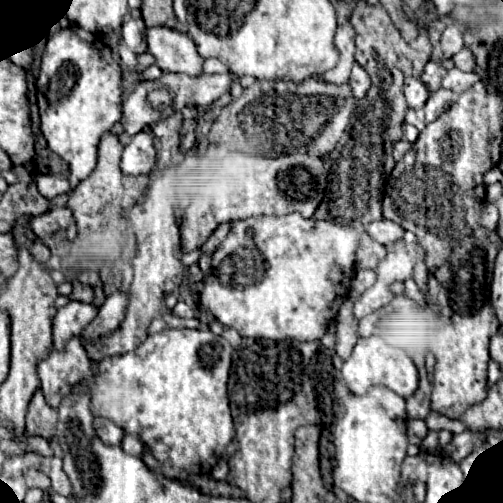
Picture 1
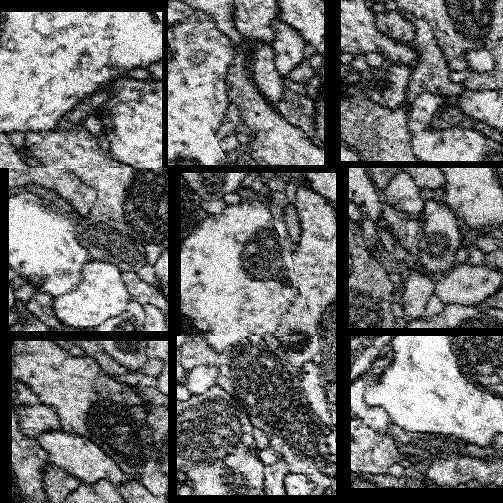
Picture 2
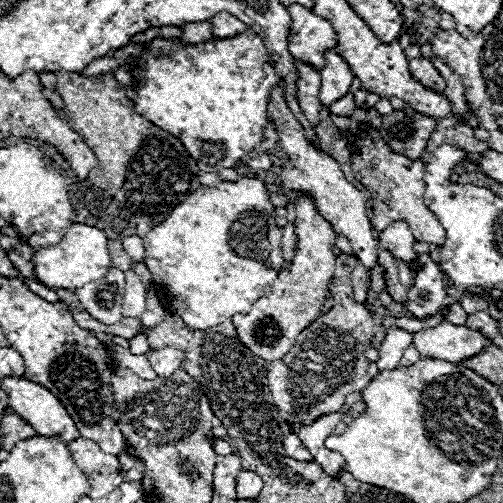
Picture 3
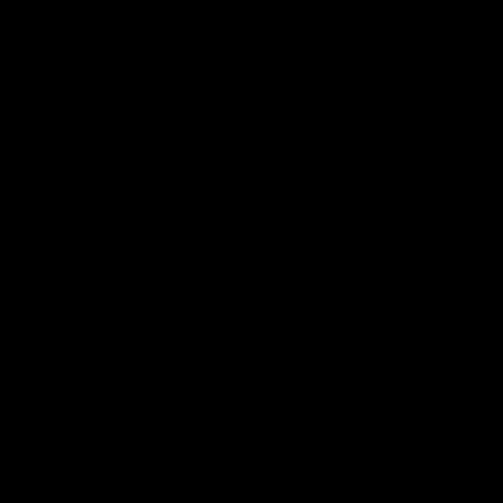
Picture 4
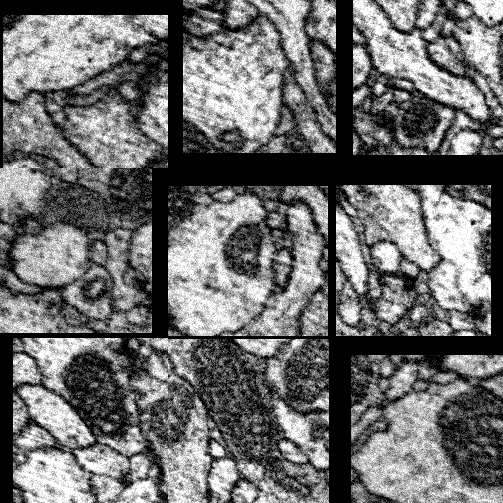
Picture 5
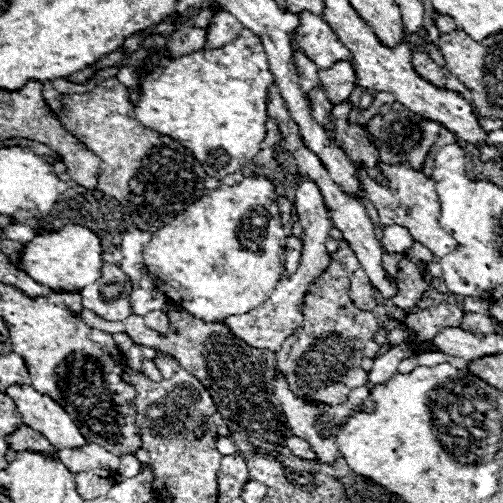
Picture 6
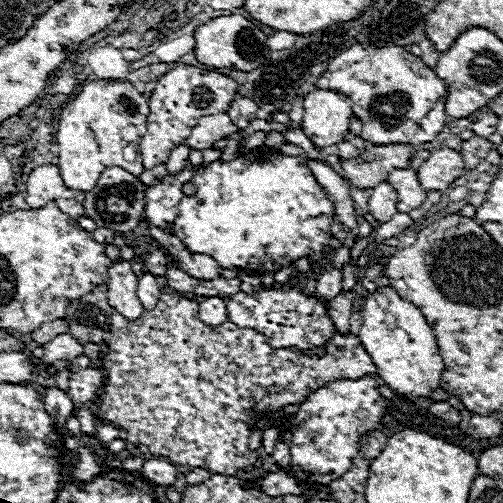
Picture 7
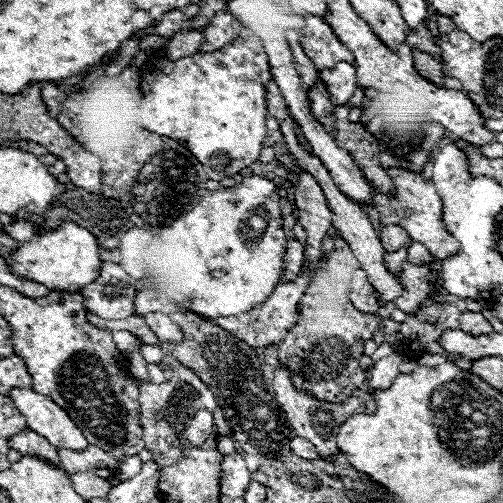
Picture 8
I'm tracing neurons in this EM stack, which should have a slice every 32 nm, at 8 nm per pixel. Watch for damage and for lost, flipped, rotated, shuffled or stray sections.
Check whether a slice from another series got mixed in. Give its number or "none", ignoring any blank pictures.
7

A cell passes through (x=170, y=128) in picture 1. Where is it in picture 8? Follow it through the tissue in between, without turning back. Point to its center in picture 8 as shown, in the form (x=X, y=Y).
(x=419, y=283)

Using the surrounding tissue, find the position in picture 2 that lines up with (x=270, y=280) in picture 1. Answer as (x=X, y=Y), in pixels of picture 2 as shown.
(x=235, y=270)

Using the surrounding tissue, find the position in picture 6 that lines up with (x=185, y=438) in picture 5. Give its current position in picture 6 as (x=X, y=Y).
(x=192, y=435)

